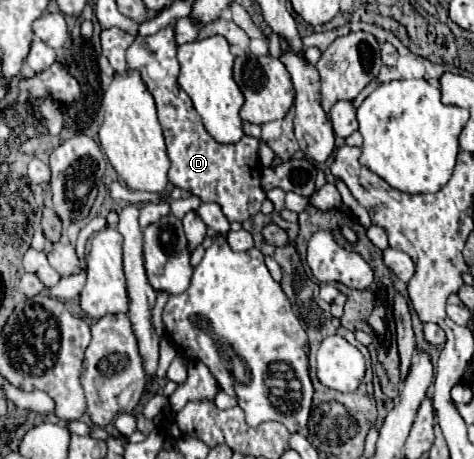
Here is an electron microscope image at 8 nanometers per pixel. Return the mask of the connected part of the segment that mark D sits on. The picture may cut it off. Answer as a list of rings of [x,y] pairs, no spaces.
[[[166,26],[160,32],[140,38],[136,36],[134,44],[126,52],[128,68],[134,68],[142,74],[142,80],[150,94],[156,100],[158,120],[164,128],[164,140],[168,158],[172,162],[168,180],[198,196],[202,202],[220,204],[228,222],[244,222],[256,212],[260,212],[266,194],[260,184],[260,160],[258,160],[258,140],[244,136],[240,142],[222,146],[218,144],[204,128],[198,112],[194,110],[190,96],[178,84],[178,60],[176,60],[176,42],[174,26]]]

